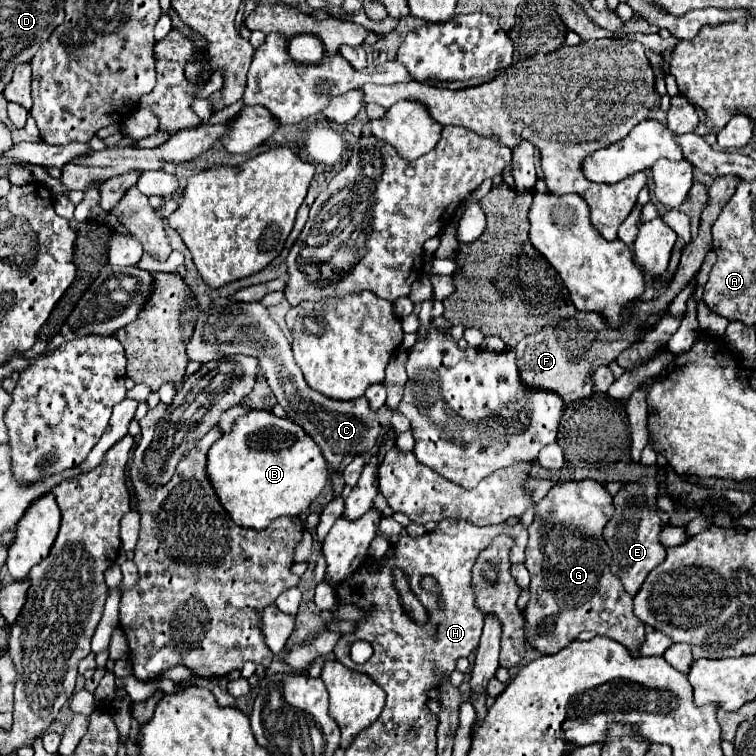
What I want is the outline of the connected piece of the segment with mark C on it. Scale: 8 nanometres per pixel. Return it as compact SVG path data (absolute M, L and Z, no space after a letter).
M220 297L214 299L204 313L200 313L192 341L188 345L188 357L198 363L208 363L234 353L258 359L260 371L268 381L270 389L274 391L278 403L318 443L324 459L334 469L338 469L340 461L346 455L372 451L380 439L382 425L394 427L396 433L404 433L410 429L408 419L400 415L396 409L388 409L384 405L378 411L372 411L366 397L354 401L338 401L338 399L328 399L326 395L320 395L314 389L310 389L302 377L302 371L294 363L292 349L286 335L280 331L278 323L270 317L268 309L262 303L240 303L230 297L228 299Z

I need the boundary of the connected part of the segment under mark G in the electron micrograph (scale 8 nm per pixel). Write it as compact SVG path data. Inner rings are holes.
M572 481L548 491L548 495L536 505L536 515L532 525L528 527L530 541L526 547L526 569L532 575L530 581L530 603L524 609L526 617L526 641L530 647L540 653L556 653L562 651L568 643L576 639L580 631L594 631L596 635L610 637L620 641L630 655L640 657L640 647L644 643L644 623L636 619L632 613L632 597L624 591L620 579L610 571L610 567L602 567L612 561L612 551L604 539L604 527L608 519L614 515L612 495L598 481Z

